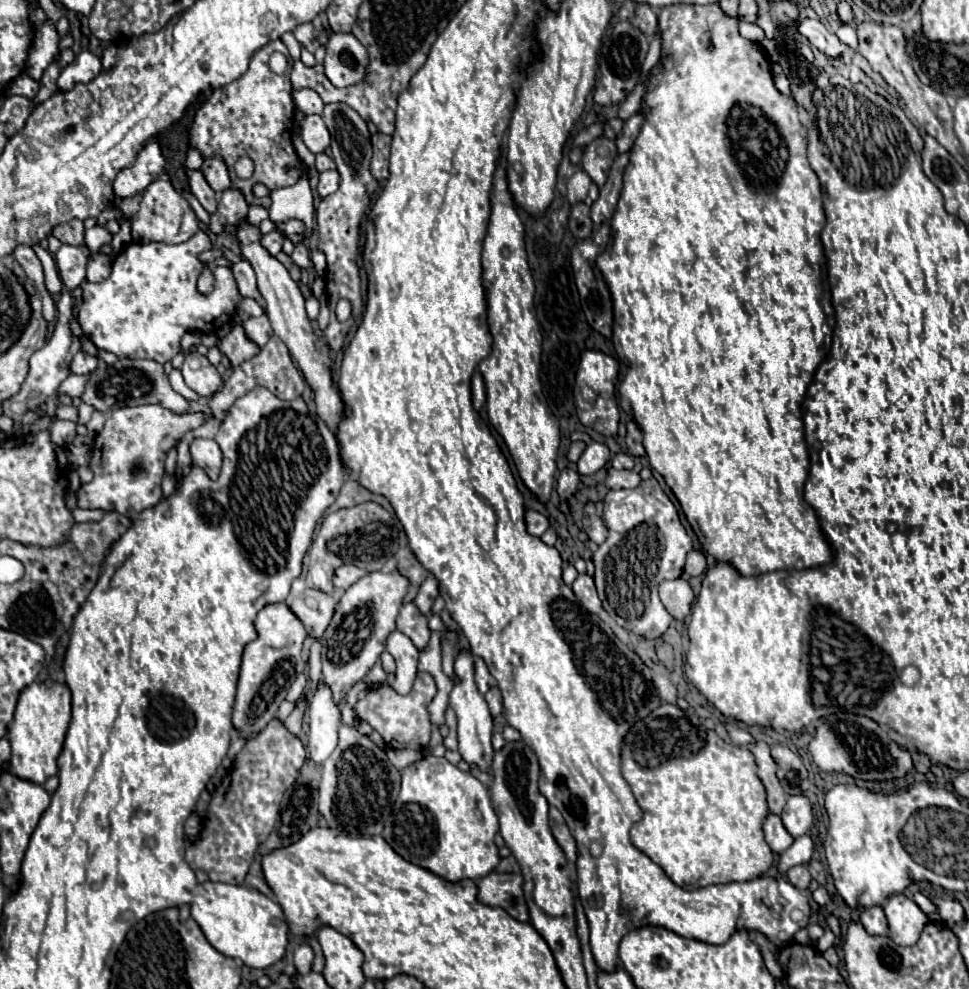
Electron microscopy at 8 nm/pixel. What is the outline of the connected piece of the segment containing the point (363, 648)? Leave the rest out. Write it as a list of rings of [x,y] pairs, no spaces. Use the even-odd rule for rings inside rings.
[[[397,569],[383,573],[373,571],[363,579],[345,589],[339,597],[337,611],[323,635],[323,679],[333,691],[333,699],[339,703],[347,691],[367,675],[367,671],[377,663],[379,655],[385,651],[387,637],[395,631],[395,619],[403,597],[409,591],[409,579]]]

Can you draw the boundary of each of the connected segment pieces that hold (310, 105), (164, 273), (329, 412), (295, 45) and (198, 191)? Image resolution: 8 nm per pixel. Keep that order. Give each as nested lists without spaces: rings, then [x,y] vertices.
[[[301,89],[301,91],[293,93],[293,101],[295,101],[295,107],[297,107],[297,115],[295,115],[297,121],[303,121],[305,115],[321,113],[323,107],[325,107],[319,93],[313,91],[313,89]]]
[[[197,231],[189,241],[179,245],[167,243],[131,243],[125,251],[121,251],[115,261],[111,275],[101,283],[89,283],[87,279],[81,283],[83,289],[83,305],[79,309],[79,325],[83,333],[103,351],[111,351],[123,359],[153,359],[159,363],[171,361],[181,345],[181,337],[187,331],[203,331],[211,333],[217,327],[227,323],[227,317],[233,317],[235,307],[243,299],[237,291],[237,283],[233,279],[231,269],[215,267],[215,289],[209,295],[201,295],[195,287],[199,271],[203,271],[203,263],[199,261],[199,253],[211,249],[211,241],[207,233]]]
[[[247,221],[239,225],[237,239],[241,241],[243,257],[251,263],[257,275],[257,287],[267,303],[267,315],[271,319],[275,335],[287,345],[293,361],[297,363],[299,371],[311,385],[315,393],[315,405],[317,405],[317,415],[327,423],[327,427],[337,433],[337,423],[345,417],[345,403],[341,399],[341,391],[337,391],[337,385],[331,379],[331,357],[329,357],[329,347],[327,343],[313,333],[311,321],[305,313],[305,299],[301,295],[299,285],[289,277],[289,271],[275,259],[271,257],[259,243],[259,229],[251,227]]]
[[[285,33],[285,35],[281,37],[281,41],[287,45],[289,55],[293,57],[293,61],[297,61],[297,59],[299,59],[299,55],[301,55],[301,45],[299,45],[299,41],[297,41],[291,33]]]
[[[187,171],[187,175],[189,175],[191,193],[199,199],[203,209],[213,215],[217,211],[217,195],[215,195],[215,191],[207,185],[207,181],[205,181],[201,171]]]

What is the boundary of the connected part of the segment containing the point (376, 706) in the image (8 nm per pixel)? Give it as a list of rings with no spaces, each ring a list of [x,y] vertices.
[[[419,673],[411,693],[405,697],[395,693],[389,685],[369,689],[365,699],[359,699],[355,703],[355,715],[357,715],[357,719],[367,721],[371,727],[375,727],[387,745],[391,743],[395,747],[407,747],[407,749],[421,751],[421,749],[425,749],[425,745],[429,743],[429,737],[431,737],[431,721],[429,721],[427,705],[431,703],[435,693],[437,693],[437,687],[435,687],[433,677],[427,673]]]

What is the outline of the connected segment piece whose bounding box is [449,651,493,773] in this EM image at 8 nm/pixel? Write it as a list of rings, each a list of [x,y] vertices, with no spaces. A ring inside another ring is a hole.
[[[469,651],[457,653],[457,657],[455,657],[455,677],[459,679],[459,683],[453,685],[453,691],[449,695],[449,703],[455,709],[457,721],[459,721],[459,753],[469,765],[475,763],[475,765],[479,765],[479,769],[491,773],[493,719],[491,719],[489,707],[485,703],[485,697],[477,691],[477,685],[473,681],[473,655]]]

